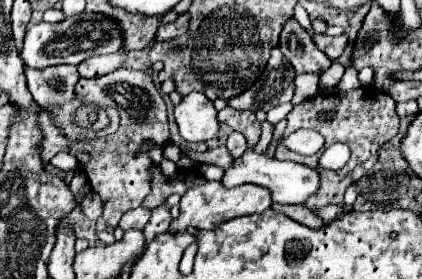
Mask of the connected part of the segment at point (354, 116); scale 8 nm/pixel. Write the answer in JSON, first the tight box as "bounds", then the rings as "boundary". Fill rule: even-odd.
{"bounds":[276,87,400,211],"boundary":[[[360,87],[360,89],[354,89],[354,91],[348,91],[348,93],[328,93],[328,95],[316,95],[308,101],[302,101],[300,105],[296,105],[290,113],[288,113],[288,125],[286,125],[286,131],[284,131],[284,137],[298,131],[298,129],[314,129],[318,131],[326,143],[324,147],[312,155],[312,157],[306,157],[306,155],[300,155],[300,153],[294,153],[290,151],[288,147],[280,145],[276,149],[276,159],[286,159],[286,161],[296,161],[296,163],[304,163],[308,167],[318,167],[318,159],[322,155],[322,151],[326,147],[330,147],[332,143],[346,143],[350,147],[350,159],[348,163],[340,169],[340,171],[328,171],[328,169],[320,169],[320,179],[322,179],[322,187],[320,191],[310,197],[306,201],[306,207],[310,211],[320,211],[322,207],[326,205],[344,205],[344,191],[350,183],[356,183],[360,177],[364,177],[370,167],[378,161],[378,151],[380,147],[390,141],[396,133],[398,133],[398,127],[400,127],[400,117],[396,115],[396,101],[384,93],[384,91],[378,91],[374,87]],[[322,113],[330,113],[332,119],[328,121],[320,121],[318,117]]]}

